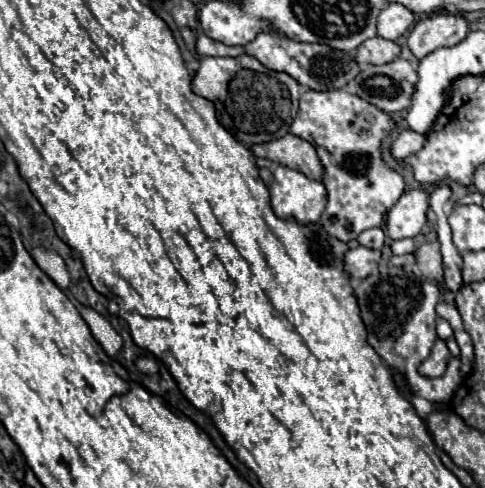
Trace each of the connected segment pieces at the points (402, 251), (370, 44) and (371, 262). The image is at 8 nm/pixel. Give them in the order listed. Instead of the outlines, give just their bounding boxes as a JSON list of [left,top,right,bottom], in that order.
[[392,239,416,255],[356,37,400,65],[344,247,382,279]]

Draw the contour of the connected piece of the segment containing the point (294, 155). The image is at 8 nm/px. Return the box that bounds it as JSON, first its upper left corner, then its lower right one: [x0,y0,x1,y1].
[250,133,322,181]

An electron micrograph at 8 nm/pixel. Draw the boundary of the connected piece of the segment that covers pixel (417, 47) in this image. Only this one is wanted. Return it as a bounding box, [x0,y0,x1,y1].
[408,15,468,57]

